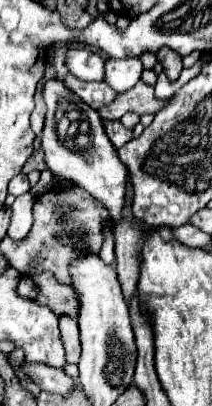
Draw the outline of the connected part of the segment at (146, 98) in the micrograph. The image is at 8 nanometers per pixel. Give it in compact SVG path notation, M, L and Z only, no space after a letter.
M138 81L138 85L134 85L126 93L120 93L112 103L98 109L98 113L104 121L114 121L114 119L120 119L128 111L134 111L138 115L158 113L164 107L164 103L166 101L158 101L154 97L154 87Z

